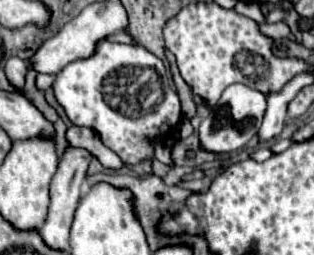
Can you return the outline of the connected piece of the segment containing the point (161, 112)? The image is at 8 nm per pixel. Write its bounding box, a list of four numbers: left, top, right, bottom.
[52,41,182,165]

